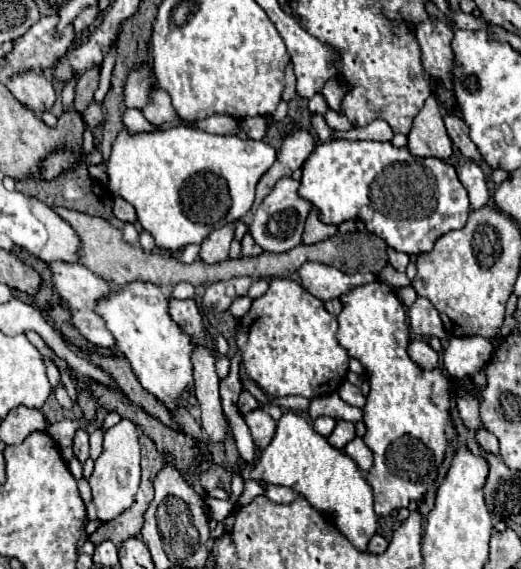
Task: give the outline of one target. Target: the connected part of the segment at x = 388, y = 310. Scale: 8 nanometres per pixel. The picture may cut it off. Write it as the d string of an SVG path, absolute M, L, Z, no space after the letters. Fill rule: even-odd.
M374 281L346 293L342 301L344 309L338 315L340 325L338 341L348 351L350 357L358 359L364 365L370 383L370 393L366 397L364 407L364 425L366 425L364 443L374 453L374 467L368 471L366 481L372 485L374 491L376 515L386 517L400 507L408 507L410 501L424 501L426 491L434 485L438 477L438 467L446 457L446 449L450 441L456 439L456 427L452 425L450 419L452 381L440 367L426 371L410 359L408 355L410 335L406 325L406 311L390 285Z

